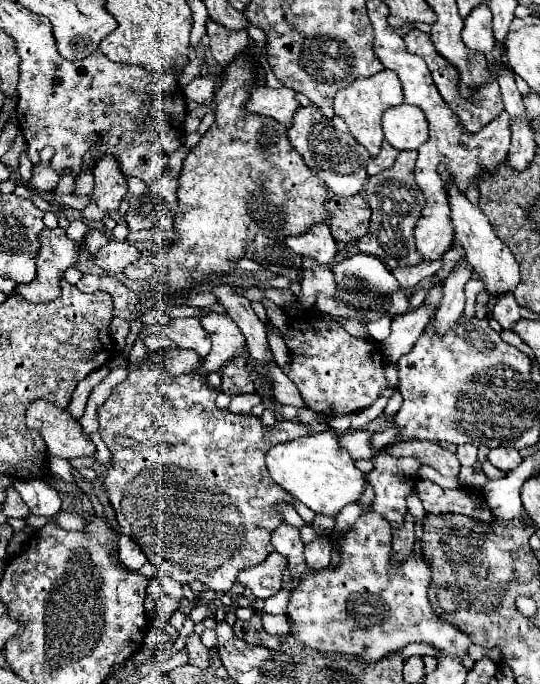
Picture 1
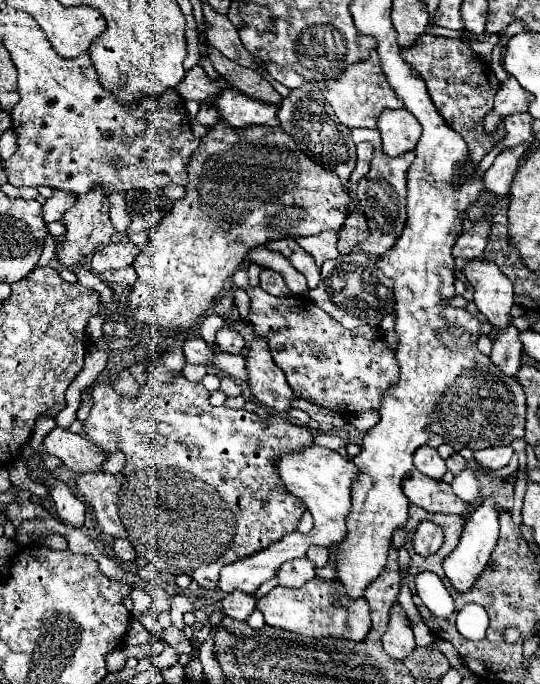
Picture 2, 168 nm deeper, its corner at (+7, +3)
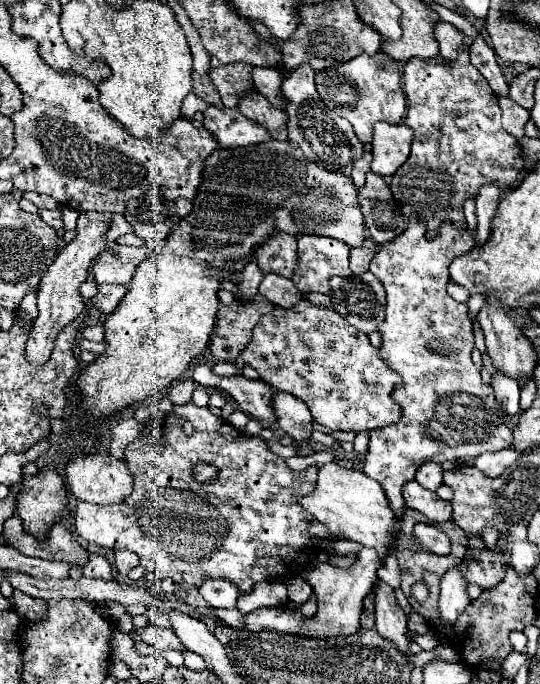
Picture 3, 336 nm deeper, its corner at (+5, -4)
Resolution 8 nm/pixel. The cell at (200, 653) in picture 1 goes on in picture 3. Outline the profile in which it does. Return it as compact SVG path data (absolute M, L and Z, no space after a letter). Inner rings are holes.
M149 624L143 630L139 630L139 634L141 634L143 642L151 644L159 651L177 650L177 652L183 652L183 648L185 648L173 630L163 630L163 628Z

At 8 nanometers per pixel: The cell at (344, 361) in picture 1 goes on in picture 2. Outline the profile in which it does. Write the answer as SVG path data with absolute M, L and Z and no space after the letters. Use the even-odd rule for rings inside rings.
M247 287L247 295L253 331L267 341L295 397L335 413L379 409L383 393L399 379L399 365L377 327L363 325L349 331L307 297L273 297L261 287Z

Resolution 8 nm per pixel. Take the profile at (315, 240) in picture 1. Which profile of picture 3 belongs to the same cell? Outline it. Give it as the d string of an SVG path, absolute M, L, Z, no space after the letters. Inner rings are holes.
M299 236L299 266L293 274L293 284L299 292L331 294L331 276L351 276L349 246L333 238Z

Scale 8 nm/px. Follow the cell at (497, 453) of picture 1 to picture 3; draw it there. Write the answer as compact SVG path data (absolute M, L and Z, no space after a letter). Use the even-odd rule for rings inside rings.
M507 448L507 450L501 450L501 452L487 452L487 454L481 454L477 460L475 460L475 466L485 474L485 476L499 476L503 474L503 470L507 466L511 466L515 460L517 460L519 452Z

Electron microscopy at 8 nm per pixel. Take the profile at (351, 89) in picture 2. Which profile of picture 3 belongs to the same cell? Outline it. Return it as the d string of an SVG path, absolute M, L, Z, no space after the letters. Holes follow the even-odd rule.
M381 50L373 56L361 54L337 68L321 70L315 78L317 92L323 102L335 110L339 116L347 118L361 142L373 140L373 124L385 120L389 124L401 124L405 118L405 94L401 90L399 68L393 58L383 54Z

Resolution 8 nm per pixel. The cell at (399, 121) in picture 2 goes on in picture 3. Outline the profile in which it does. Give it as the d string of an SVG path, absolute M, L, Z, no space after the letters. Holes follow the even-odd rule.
M375 124L371 170L379 176L393 176L411 152L411 128L407 124Z

